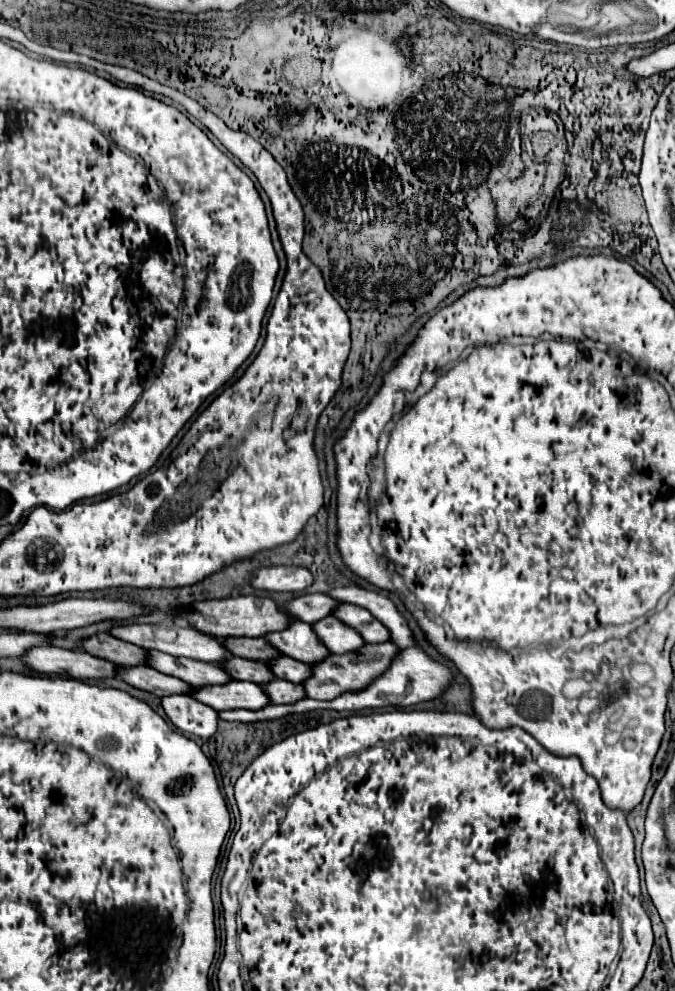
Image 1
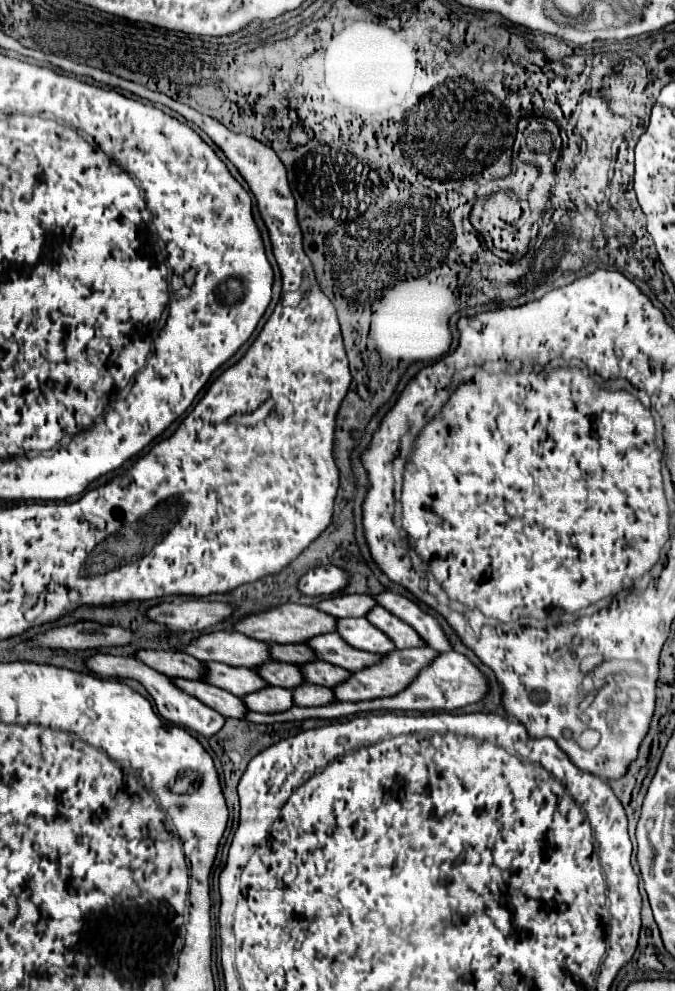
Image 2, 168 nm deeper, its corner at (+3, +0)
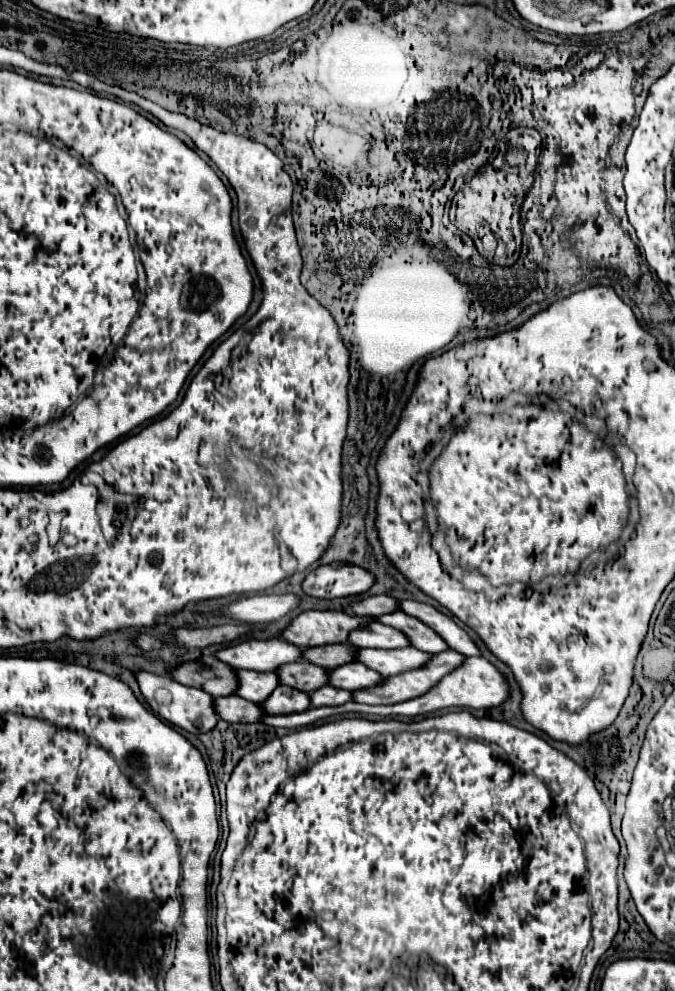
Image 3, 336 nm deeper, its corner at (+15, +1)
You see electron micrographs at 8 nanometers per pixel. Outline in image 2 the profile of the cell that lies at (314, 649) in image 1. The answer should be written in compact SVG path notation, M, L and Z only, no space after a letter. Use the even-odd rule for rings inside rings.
M327 633L327 635L313 637L309 645L317 653L317 657L321 657L321 661L339 665L349 671L357 671L357 669L363 669L365 665L373 665L373 661L377 661L379 657L377 653L351 647L349 643L341 639L339 633Z

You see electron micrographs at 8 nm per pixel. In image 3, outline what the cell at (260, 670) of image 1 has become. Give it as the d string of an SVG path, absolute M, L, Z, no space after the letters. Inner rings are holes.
M293 662L293 664L283 664L277 668L277 678L279 684L299 688L301 692L313 692L321 686L327 684L327 670L309 662Z

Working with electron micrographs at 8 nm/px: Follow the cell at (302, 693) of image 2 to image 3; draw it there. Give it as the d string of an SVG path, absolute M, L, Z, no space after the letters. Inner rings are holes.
M327 684L327 686L321 686L315 692L311 692L309 700L311 700L311 706L339 706L339 704L349 702L351 696L349 696L349 690L331 688Z

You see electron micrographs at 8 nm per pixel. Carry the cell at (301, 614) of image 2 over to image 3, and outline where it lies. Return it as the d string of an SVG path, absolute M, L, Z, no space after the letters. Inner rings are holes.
M305 610L285 626L281 638L299 648L343 644L351 630L369 620L373 618L359 618L339 610Z

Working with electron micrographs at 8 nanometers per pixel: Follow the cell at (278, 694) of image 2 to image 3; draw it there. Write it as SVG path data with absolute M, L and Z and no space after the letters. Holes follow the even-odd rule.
M277 686L273 694L261 702L265 714L289 714L289 712L303 712L309 708L309 694L299 692L289 686Z

